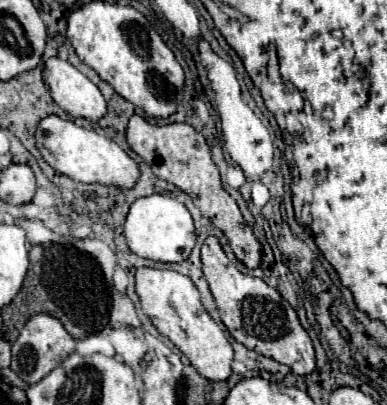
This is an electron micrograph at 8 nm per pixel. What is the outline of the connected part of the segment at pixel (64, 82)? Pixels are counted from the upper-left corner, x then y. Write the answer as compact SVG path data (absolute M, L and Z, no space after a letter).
M50 58L44 64L44 80L54 102L70 116L98 122L106 114L106 100L98 86L90 82L70 62Z

